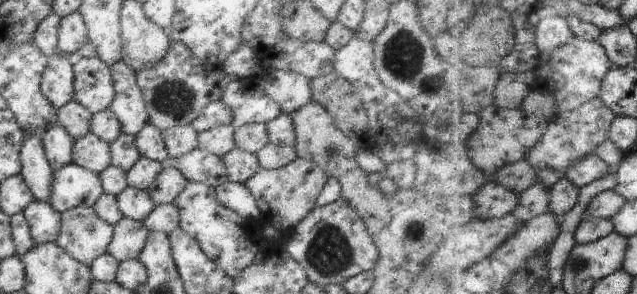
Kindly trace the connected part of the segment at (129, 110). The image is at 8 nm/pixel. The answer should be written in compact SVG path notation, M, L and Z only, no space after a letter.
M122 59L111 67L115 96L109 110L118 118L122 133L134 137L149 123L146 104L137 86L137 74Z

